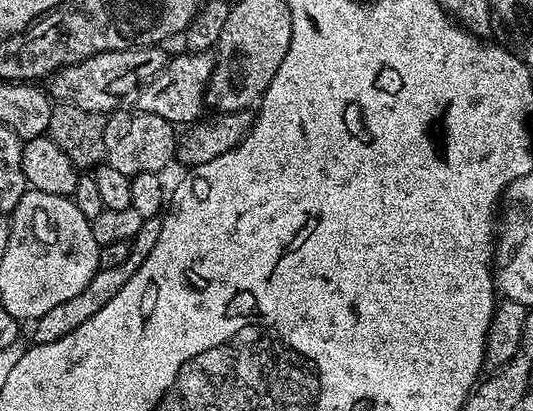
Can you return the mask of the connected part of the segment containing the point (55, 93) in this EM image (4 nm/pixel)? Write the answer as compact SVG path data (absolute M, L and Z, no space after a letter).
M162 45L134 46L124 50L101 52L97 56L89 56L72 66L61 68L46 79L45 89L55 102L68 102L77 108L85 108L85 112L110 115L120 109L123 97L127 94L131 82L135 88L150 83L165 67L169 57Z

